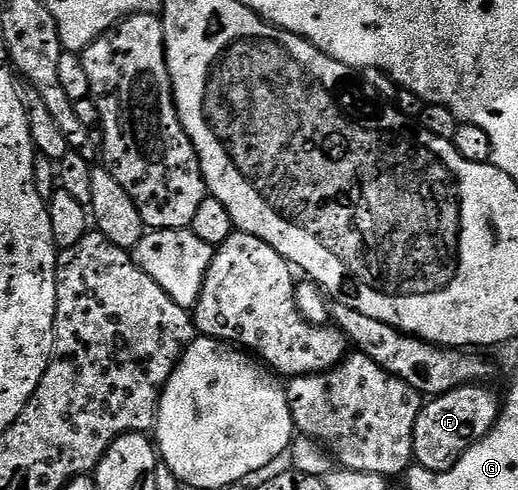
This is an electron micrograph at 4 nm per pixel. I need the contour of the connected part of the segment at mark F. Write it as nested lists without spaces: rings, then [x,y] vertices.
[[[472,384],[469,386],[458,386],[449,392],[432,397],[424,405],[423,411],[417,416],[417,424],[413,432],[414,461],[440,474],[442,470],[452,470],[457,460],[469,447],[477,444],[483,437],[495,427],[495,422],[501,413],[501,398],[490,390],[487,384]]]

